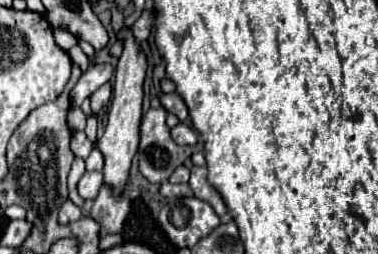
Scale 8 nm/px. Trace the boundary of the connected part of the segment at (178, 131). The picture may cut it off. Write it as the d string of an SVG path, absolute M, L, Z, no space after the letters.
M178 123L174 129L172 129L172 137L178 145L194 145L198 141L198 133L186 125L186 123Z

